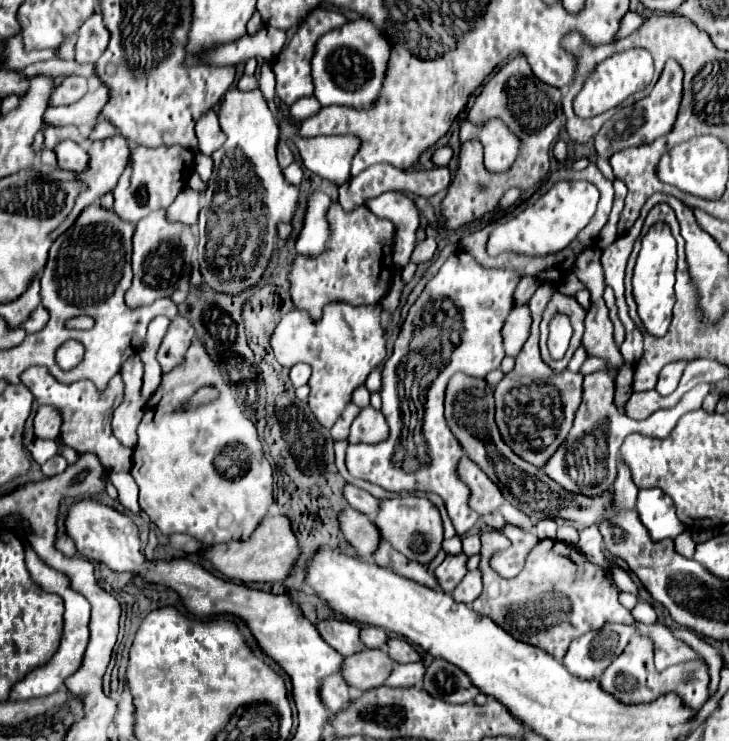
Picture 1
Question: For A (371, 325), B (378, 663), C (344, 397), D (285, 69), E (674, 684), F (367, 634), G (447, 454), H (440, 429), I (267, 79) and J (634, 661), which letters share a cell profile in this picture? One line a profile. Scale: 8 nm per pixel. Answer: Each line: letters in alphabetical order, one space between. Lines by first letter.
A C
B
D
E J
F
G H
I

